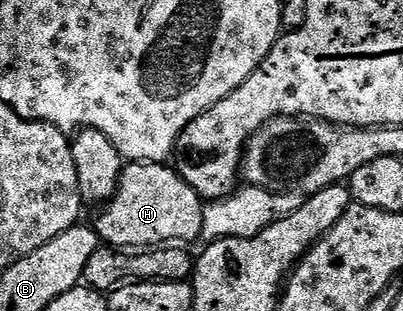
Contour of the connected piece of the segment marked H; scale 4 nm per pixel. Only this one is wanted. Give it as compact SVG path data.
M128 163L120 175L120 185L116 194L107 202L104 214L94 221L94 228L101 242L107 243L117 251L147 251L153 247L164 247L169 243L188 243L184 241L201 240L200 232L204 222L205 202L196 194L194 187L176 174L168 163Z

